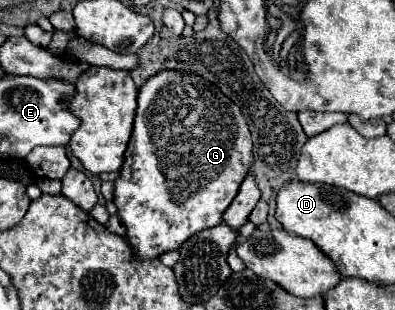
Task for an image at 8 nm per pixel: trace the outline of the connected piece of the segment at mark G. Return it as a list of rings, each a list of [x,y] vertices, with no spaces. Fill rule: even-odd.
[[[170,70],[170,72],[160,72],[160,74],[152,76],[140,88],[136,120],[134,120],[134,132],[132,132],[132,138],[130,138],[130,144],[128,144],[128,150],[126,150],[124,158],[126,160],[122,164],[120,178],[114,182],[114,204],[118,208],[118,216],[122,218],[122,222],[126,226],[126,242],[130,244],[130,248],[134,252],[134,260],[154,260],[154,258],[158,258],[164,252],[178,250],[190,236],[198,234],[200,230],[214,228],[216,224],[222,222],[222,212],[230,206],[230,202],[234,200],[234,196],[236,196],[236,192],[238,192],[238,188],[242,184],[242,180],[246,178],[246,174],[250,170],[250,164],[252,164],[252,138],[250,138],[250,130],[246,126],[246,120],[244,120],[240,108],[232,100],[228,100],[214,84],[206,82],[202,76]],[[128,160],[132,160],[132,164],[130,164],[132,166],[132,178],[128,178],[124,174],[126,172],[124,166],[128,164]]]

